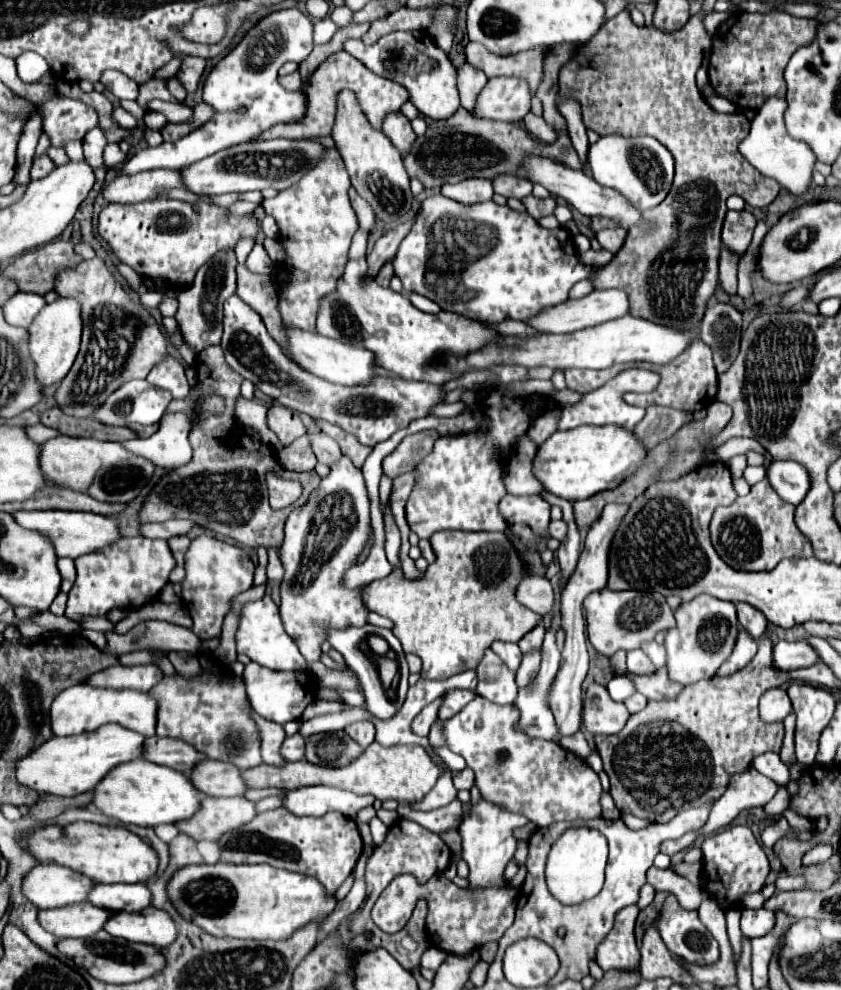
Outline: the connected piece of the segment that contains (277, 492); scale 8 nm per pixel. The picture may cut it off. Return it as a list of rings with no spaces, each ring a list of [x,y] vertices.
[[[272,473],[268,475],[268,489],[270,489],[270,505],[274,509],[284,509],[292,505],[302,493],[302,485],[298,481],[288,481]]]

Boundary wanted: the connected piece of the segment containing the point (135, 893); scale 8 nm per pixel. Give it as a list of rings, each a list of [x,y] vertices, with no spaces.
[[[98,883],[90,893],[90,903],[108,911],[134,913],[144,911],[146,907],[152,905],[152,893],[144,883],[134,885],[118,883],[114,887],[102,887],[102,883]]]

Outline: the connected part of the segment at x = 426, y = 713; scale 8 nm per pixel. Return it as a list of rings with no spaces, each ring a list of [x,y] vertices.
[[[438,697],[438,699],[432,701],[430,705],[426,705],[426,707],[414,717],[414,721],[412,721],[412,731],[414,731],[416,735],[428,737],[432,723],[438,719],[438,709],[440,709],[440,705],[442,705],[442,697]]]

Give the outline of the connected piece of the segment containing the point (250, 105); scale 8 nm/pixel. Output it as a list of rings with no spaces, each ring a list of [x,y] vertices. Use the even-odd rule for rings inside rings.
[[[284,9],[268,15],[254,29],[250,29],[242,43],[238,43],[238,47],[234,47],[222,61],[218,61],[206,77],[204,103],[214,109],[212,119],[188,137],[182,137],[174,143],[140,149],[118,169],[118,175],[136,175],[140,171],[160,167],[182,169],[190,163],[196,163],[198,159],[206,159],[208,155],[218,153],[220,149],[250,141],[274,123],[302,119],[302,113],[306,111],[306,97],[296,91],[284,91],[284,87],[278,83],[278,69],[286,61],[304,61],[312,47],[312,23],[298,9]],[[242,107],[246,111],[238,113]]]

